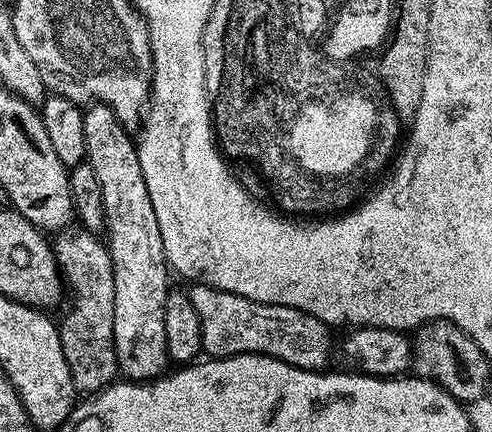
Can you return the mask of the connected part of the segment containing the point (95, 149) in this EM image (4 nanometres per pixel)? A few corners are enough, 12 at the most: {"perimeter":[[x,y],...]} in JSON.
{"perimeter":[[84,110],[115,275],[115,355],[126,381],[171,362],[159,219],[130,130]]}

